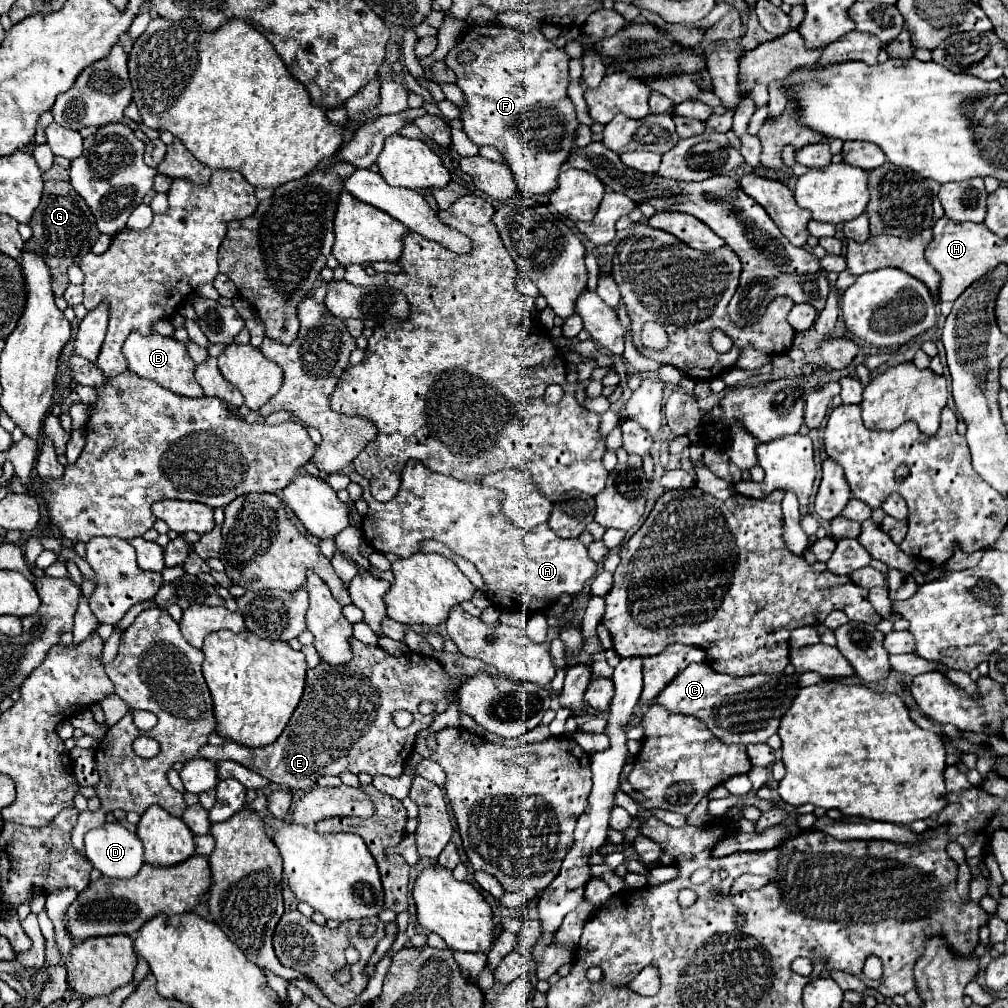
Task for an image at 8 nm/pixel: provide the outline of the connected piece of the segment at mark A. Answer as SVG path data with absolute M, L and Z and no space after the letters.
M418 460L406 462L398 494L384 504L372 498L364 476L352 472L350 480L362 486L362 498L370 506L362 520L362 534L374 550L408 558L418 552L422 540L440 540L456 556L470 560L478 568L488 586L486 596L500 610L514 610L514 606L530 612L546 610L562 594L580 594L584 584L596 576L598 566L588 558L586 546L578 538L558 538L546 524L534 528L512 526L502 512L504 498L500 490L440 476Z

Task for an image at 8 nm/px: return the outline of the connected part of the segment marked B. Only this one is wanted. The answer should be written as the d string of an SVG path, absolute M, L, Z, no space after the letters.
M132 332L126 342L124 342L124 358L128 362L128 370L132 370L134 374L138 374L140 378L148 378L148 380L154 380L158 382L162 388L174 392L174 394L182 394L182 396L192 396L192 398L198 398L202 396L204 392L200 390L198 382L194 380L194 370L192 366L194 360L190 358L190 354L186 352L186 344L174 340L174 338L168 338L168 336L160 336L160 334L148 334L148 336L142 336L138 332Z

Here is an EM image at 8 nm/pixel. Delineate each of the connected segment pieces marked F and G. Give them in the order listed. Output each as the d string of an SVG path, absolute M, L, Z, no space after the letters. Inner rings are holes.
M494 22L480 26L480 32L466 32L444 62L456 72L456 84L464 90L468 102L462 110L468 138L478 146L488 144L500 150L526 198L554 190L560 164L574 146L572 136L578 126L574 104L566 96L568 54L546 40L538 28L522 32ZM462 50L474 52L476 60L458 64Z
M56 156L54 166L42 174L44 176L44 194L42 194L40 206L36 208L36 212L32 214L32 220L28 222L34 234L24 246L24 250L40 252L40 256L44 256L44 260L50 264L52 280L54 280L52 288L54 288L56 296L62 296L64 288L70 284L68 276L66 276L68 266L76 264L84 254L88 254L92 250L92 246L96 244L96 240L100 238L96 218L92 216L84 198L72 188L68 172L70 172L70 160Z

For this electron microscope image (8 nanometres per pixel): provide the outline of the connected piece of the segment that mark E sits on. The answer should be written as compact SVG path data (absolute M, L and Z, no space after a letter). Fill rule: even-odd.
M354 636L350 638L350 648L350 662L340 666L320 662L316 668L308 670L304 696L276 742L262 748L248 748L236 742L224 742L222 746L206 744L200 748L200 756L212 762L236 760L280 784L288 792L308 792L316 788L316 780L326 774L338 776L342 772L366 772L370 776L384 774L400 778L406 760L414 752L416 734L428 728L436 714L446 710L448 676L430 656L416 652L392 656L378 646L356 640ZM422 700L436 704L436 710L430 716L418 712ZM398 710L408 710L414 716L414 722L404 730L398 730L392 722L392 716Z

